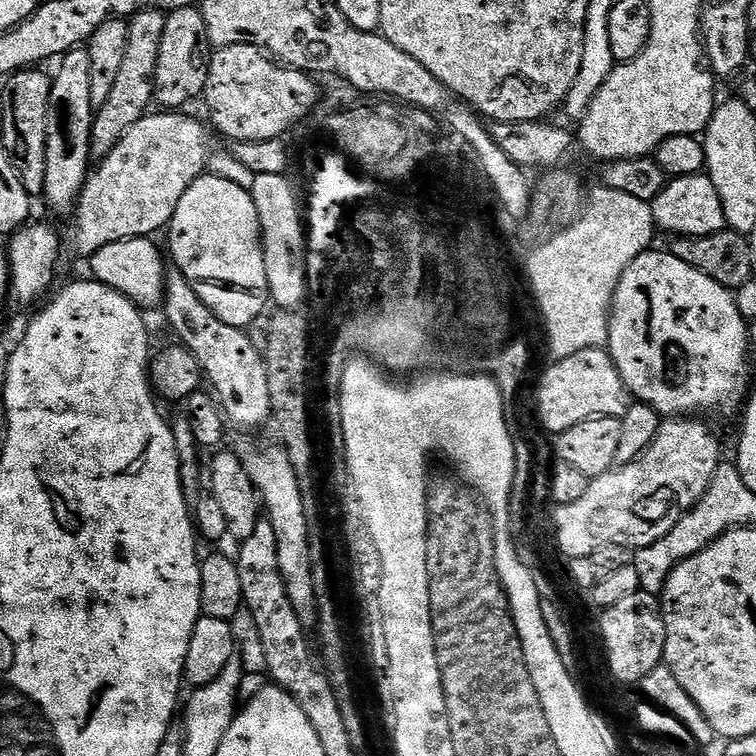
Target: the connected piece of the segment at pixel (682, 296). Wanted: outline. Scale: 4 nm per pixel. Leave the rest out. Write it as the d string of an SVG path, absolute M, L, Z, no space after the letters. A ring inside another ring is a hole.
M649 250L642 253L638 258L634 258L634 262L622 274L612 299L612 310L608 318L608 343L606 348L616 364L617 370L622 374L624 385L628 387L629 393L639 403L650 405L655 412L660 413L661 417L664 418L688 418L693 414L704 414L700 412L721 412L724 416L730 415L731 412L739 413L750 391L750 385L748 385L749 321L742 318L742 314L736 305L735 295L729 289L722 287L718 282L714 282L714 278L694 270L694 266L682 262L672 255L671 251L656 251Z

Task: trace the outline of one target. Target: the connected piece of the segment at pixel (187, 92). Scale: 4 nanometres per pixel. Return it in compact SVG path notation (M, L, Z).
M199 7L174 10L165 15L166 30L162 30L162 46L158 49L158 70L156 71L155 103L164 110L184 110L191 100L199 101L204 95L208 65L210 63L210 45L204 13Z

